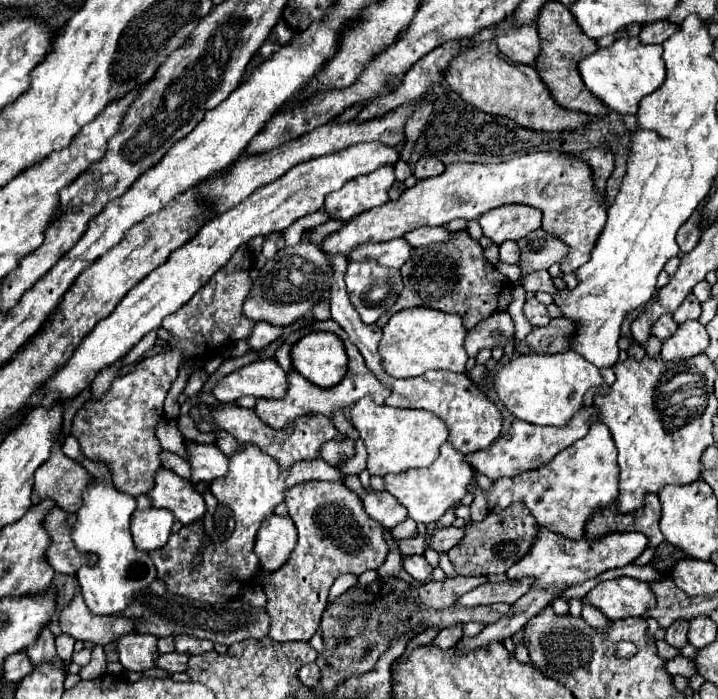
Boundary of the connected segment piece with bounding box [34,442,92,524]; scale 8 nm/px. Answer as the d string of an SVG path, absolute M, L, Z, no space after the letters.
M56 442L50 458L36 470L34 490L40 498L52 498L62 510L68 512L68 522L74 524L78 508L82 506L82 492L90 486L90 472L76 460L64 456Z

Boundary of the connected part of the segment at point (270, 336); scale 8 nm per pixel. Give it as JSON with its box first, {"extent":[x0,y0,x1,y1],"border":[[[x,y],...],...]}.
{"extent":[248,324,284,350],"border":[[[256,324],[254,330],[252,330],[252,336],[248,338],[248,344],[254,350],[262,350],[270,342],[280,338],[282,332],[284,332],[284,328],[274,328],[274,324]]]}

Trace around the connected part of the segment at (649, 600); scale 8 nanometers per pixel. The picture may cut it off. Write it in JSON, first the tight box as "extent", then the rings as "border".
{"extent":[584,576,654,622],"border":[[[620,576],[614,580],[598,582],[586,596],[584,602],[602,610],[610,622],[628,616],[642,616],[654,606],[654,594],[646,582]]]}

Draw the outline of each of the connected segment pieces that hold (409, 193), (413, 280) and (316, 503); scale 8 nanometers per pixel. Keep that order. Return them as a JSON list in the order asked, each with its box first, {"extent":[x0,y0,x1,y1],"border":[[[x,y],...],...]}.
[{"extent":[320,152,606,274],"border":[[[536,152],[502,164],[450,164],[440,176],[418,180],[416,186],[406,188],[398,200],[390,200],[348,220],[338,232],[320,242],[320,250],[348,258],[350,252],[362,244],[402,238],[414,228],[444,226],[456,218],[478,220],[484,212],[506,204],[528,204],[542,210],[544,230],[562,238],[570,248],[568,256],[560,262],[560,268],[566,274],[576,272],[590,260],[590,252],[606,226],[604,200],[594,192],[590,166],[580,158],[568,158],[560,152]]]},{"extent":[376,232,514,330],"border":[[[458,232],[450,242],[416,248],[414,258],[406,262],[400,268],[400,272],[404,278],[404,290],[400,292],[396,304],[388,312],[384,312],[382,318],[378,318],[376,324],[380,328],[386,326],[392,314],[404,308],[426,306],[426,308],[436,308],[450,314],[460,314],[466,330],[470,330],[480,320],[494,314],[496,310],[504,312],[512,302],[514,284],[506,276],[502,276],[492,264],[488,264],[488,260],[484,258],[482,246],[474,242],[468,232]]]},{"extent":[264,482,388,642],"border":[[[304,482],[286,492],[286,508],[290,518],[298,528],[298,544],[288,560],[278,572],[272,574],[270,586],[264,590],[268,596],[266,610],[272,618],[270,622],[270,638],[276,642],[288,640],[308,640],[320,626],[322,612],[328,604],[328,590],[340,574],[360,576],[368,570],[378,570],[388,556],[388,544],[384,540],[384,528],[368,516],[362,508],[362,500],[356,492],[344,486],[344,482]]]}]

